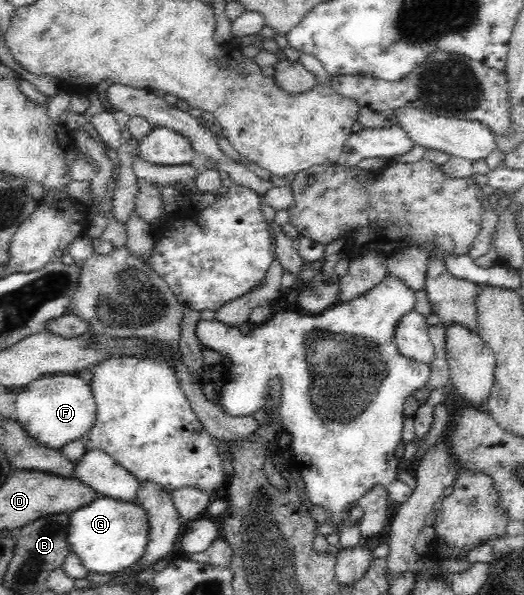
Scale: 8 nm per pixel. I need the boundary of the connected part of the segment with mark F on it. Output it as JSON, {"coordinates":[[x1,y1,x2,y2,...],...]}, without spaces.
{"coordinates":[[51,374,16,390,17,422,26,433,45,447,61,450,69,442,81,440,94,427,97,414,89,381,77,374]]}

